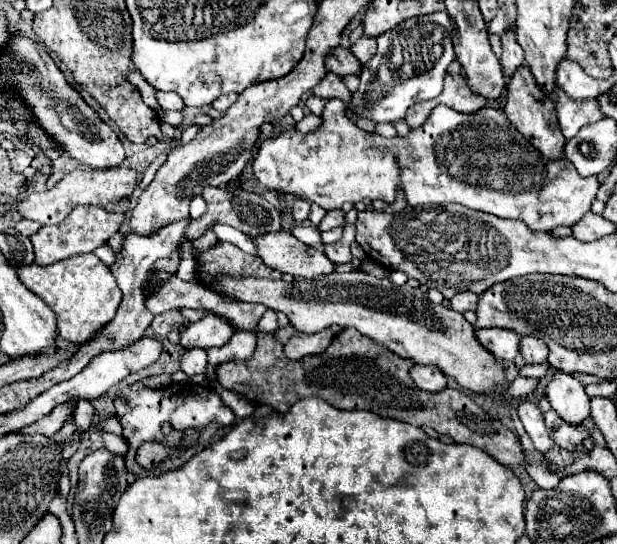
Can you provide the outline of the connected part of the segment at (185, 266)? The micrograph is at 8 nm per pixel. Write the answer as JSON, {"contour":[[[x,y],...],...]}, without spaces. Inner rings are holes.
{"contour":[[[184,241],[180,249],[180,267],[178,267],[178,277],[194,281],[196,279],[196,259],[190,253],[192,241]]]}

